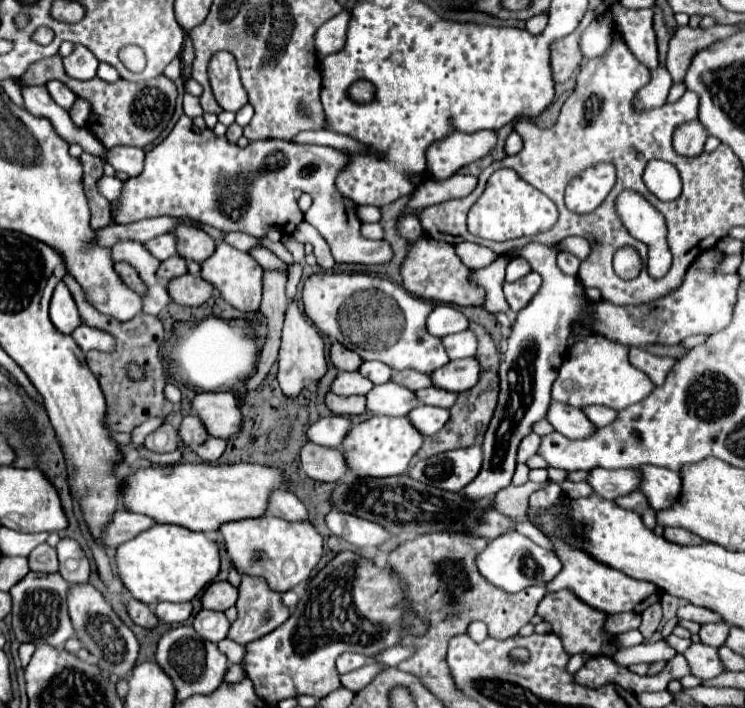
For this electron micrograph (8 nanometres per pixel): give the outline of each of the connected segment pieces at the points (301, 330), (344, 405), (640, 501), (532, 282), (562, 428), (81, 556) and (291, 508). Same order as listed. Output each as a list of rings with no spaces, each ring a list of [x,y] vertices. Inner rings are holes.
[[[291,302],[287,308],[287,318],[285,318],[285,328],[281,336],[281,350],[279,350],[279,372],[277,380],[285,396],[297,398],[309,382],[317,384],[325,372],[327,372],[327,360],[325,360],[325,350],[323,350],[323,338],[319,336],[317,328],[299,312],[297,302]]]
[[[333,392],[327,394],[327,406],[335,414],[343,416],[353,416],[353,414],[363,414],[365,408],[365,396],[337,396]]]
[[[637,490],[637,492],[631,492],[631,494],[627,494],[627,496],[617,498],[617,504],[623,506],[623,508],[627,508],[627,510],[637,510],[637,508],[643,510],[643,508],[647,506],[647,498],[645,498],[645,494],[641,494],[641,492]]]
[[[529,272],[517,282],[503,282],[503,294],[511,306],[511,312],[517,314],[541,288],[541,274]]]
[[[551,402],[547,420],[557,432],[561,432],[563,436],[569,436],[571,440],[585,440],[585,436],[593,436],[595,432],[595,426],[585,416],[585,412],[577,408],[569,408],[569,404]]]
[[[61,538],[57,544],[57,554],[59,554],[59,574],[69,584],[85,584],[89,580],[91,572],[89,560],[77,540]]]
[[[275,490],[269,498],[269,514],[289,520],[289,522],[305,522],[307,520],[307,508],[305,504],[293,494]]]

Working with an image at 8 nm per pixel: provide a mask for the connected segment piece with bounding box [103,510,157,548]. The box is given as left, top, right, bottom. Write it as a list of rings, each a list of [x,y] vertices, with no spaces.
[[[117,512],[109,524],[109,528],[105,528],[105,544],[117,548],[119,544],[135,538],[137,534],[149,530],[151,526],[155,526],[157,522],[151,516],[145,514],[135,514],[135,512]]]

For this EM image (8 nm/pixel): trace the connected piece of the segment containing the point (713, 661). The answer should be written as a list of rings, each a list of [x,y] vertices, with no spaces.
[[[691,644],[685,652],[683,652],[685,660],[689,662],[691,674],[697,678],[713,678],[719,676],[723,672],[723,664],[717,656],[717,648],[713,646],[705,646],[705,644]]]

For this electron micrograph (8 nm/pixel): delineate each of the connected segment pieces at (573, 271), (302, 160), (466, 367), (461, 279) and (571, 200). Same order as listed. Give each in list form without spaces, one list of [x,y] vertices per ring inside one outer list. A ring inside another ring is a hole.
[[[561,252],[561,254],[557,256],[557,266],[559,266],[565,274],[577,276],[577,272],[579,272],[579,264],[581,264],[581,260],[579,260],[577,256],[573,256],[571,252]]]
[[[181,116],[171,134],[151,152],[147,152],[145,170],[125,182],[121,202],[115,210],[115,222],[129,224],[143,218],[177,216],[199,220],[223,232],[237,230],[261,238],[277,228],[281,230],[281,234],[289,236],[303,220],[303,214],[295,204],[293,194],[293,190],[299,188],[303,192],[309,192],[309,196],[313,198],[305,220],[315,226],[325,240],[329,240],[329,248],[333,252],[335,262],[383,265],[381,260],[391,260],[389,242],[375,242],[361,236],[357,204],[341,196],[335,186],[335,178],[347,164],[347,154],[327,146],[261,140],[239,148],[225,136],[217,136],[211,129],[199,130],[189,116]],[[215,172],[217,180],[221,182],[215,182]],[[243,186],[249,192],[245,194],[245,200],[249,201],[243,210],[239,210],[235,206],[235,194],[237,190],[243,192]]]
[[[463,358],[463,360],[453,360],[443,368],[435,370],[431,378],[433,378],[433,386],[437,388],[451,392],[465,392],[473,388],[473,384],[477,384],[479,372],[481,366],[477,364],[475,358]]]
[[[421,238],[409,244],[407,256],[401,264],[401,276],[403,276],[403,286],[425,300],[437,300],[445,304],[455,304],[455,306],[483,306],[485,302],[485,290],[469,280],[471,268],[461,264],[461,258],[455,252],[453,244],[433,240],[433,238]]]
[[[609,162],[595,164],[583,172],[579,172],[567,184],[565,204],[571,212],[585,214],[593,212],[609,194],[615,184],[615,168]]]

